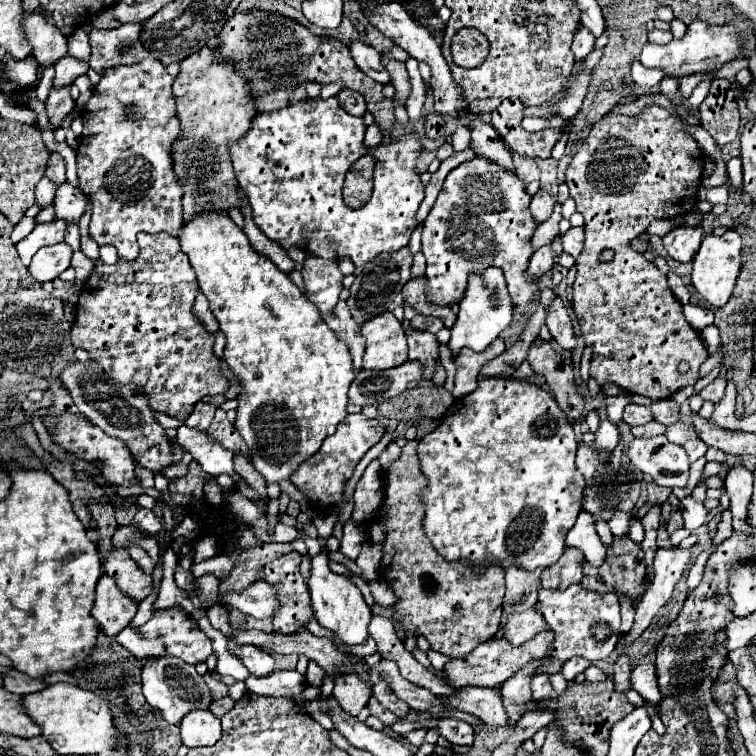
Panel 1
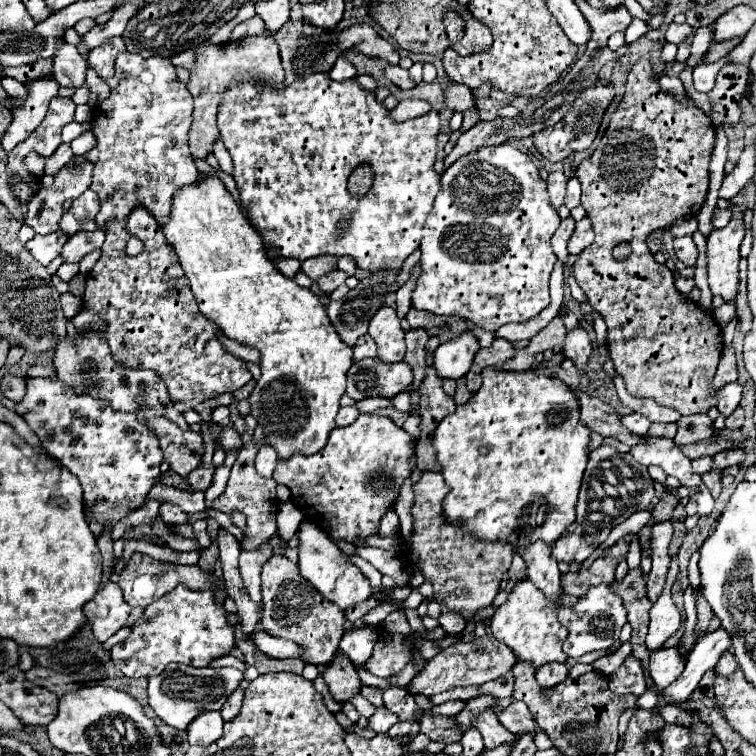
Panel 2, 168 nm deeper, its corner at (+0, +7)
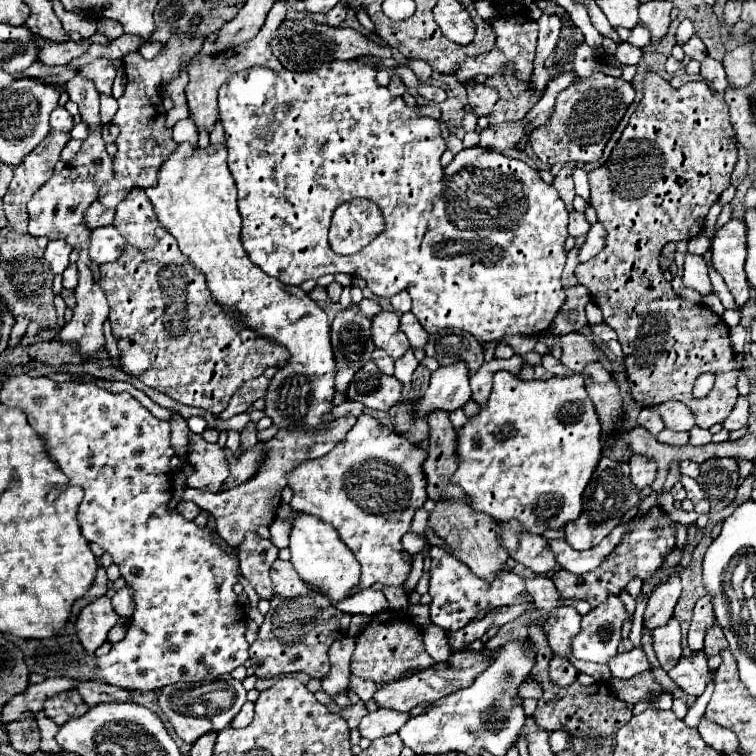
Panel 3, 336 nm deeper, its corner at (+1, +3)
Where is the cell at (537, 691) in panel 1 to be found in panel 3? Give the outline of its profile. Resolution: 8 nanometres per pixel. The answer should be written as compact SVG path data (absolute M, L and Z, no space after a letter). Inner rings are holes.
M552 657L550 661L550 681L556 683L558 687L568 687L570 683L576 681L576 667L570 661L562 661L558 657Z

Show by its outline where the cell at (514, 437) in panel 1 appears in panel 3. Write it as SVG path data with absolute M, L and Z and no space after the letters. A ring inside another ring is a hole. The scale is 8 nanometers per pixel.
M508 371L494 375L492 393L486 405L456 431L458 469L452 483L462 487L466 503L490 515L498 523L518 521L524 531L542 535L546 529L562 529L582 511L582 491L602 453L600 419L584 389L582 375L552 377L546 381L524 381Z

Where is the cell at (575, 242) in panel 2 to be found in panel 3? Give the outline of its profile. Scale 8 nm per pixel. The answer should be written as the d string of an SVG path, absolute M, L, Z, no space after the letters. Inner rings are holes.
M594 223L590 227L590 231L586 233L586 239L584 239L582 247L578 249L578 261L584 263L584 261L590 261L592 257L596 257L604 247L604 237L606 237L604 227L600 223Z

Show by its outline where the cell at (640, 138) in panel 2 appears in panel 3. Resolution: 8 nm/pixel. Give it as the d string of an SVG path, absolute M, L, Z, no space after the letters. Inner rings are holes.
M646 69L642 91L642 101L630 117L630 123L626 125L612 155L602 167L588 173L590 207L596 209L596 217L606 229L606 245L600 255L580 263L574 275L590 291L592 301L600 307L604 323L618 333L634 401L642 407L672 399L680 401L696 415L698 427L710 429L714 423L722 423L728 417L738 397L738 369L734 363L728 327L722 317L712 313L706 305L690 303L672 289L658 267L658 255L662 245L690 239L702 231L704 217L708 215L712 203L730 185L730 173L736 163L736 133L728 119L726 101L716 99L704 81L686 83L680 89L674 89L656 71ZM706 371L716 375L716 383L706 397L696 399L692 395L694 381Z

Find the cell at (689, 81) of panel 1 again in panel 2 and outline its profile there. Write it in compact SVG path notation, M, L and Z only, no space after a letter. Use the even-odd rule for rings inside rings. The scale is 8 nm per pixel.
M735 37L735 39L723 41L723 43L713 43L713 45L711 45L711 49L707 51L705 59L707 59L707 61L717 61L717 59L725 57L729 51L733 51L741 41L743 41L743 37Z

